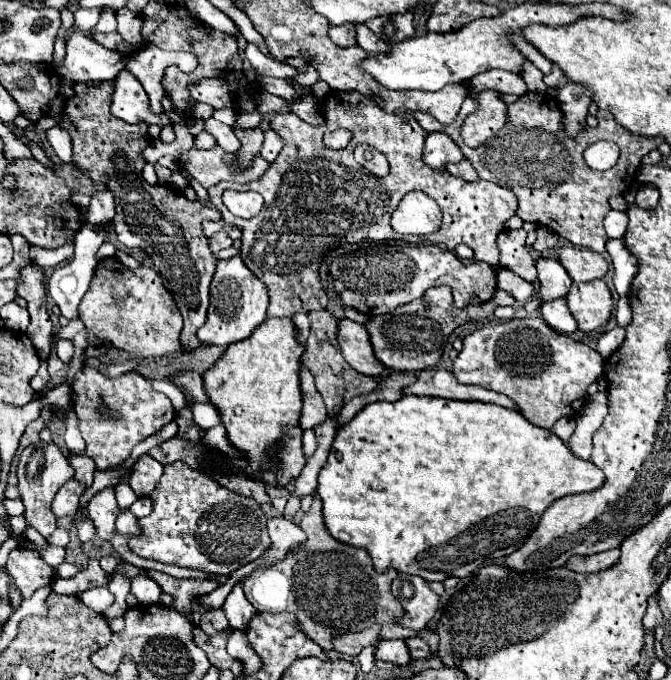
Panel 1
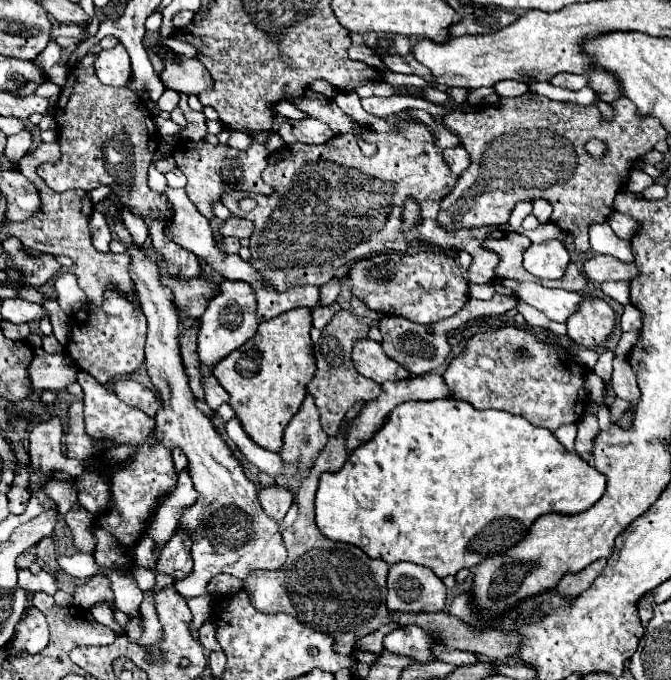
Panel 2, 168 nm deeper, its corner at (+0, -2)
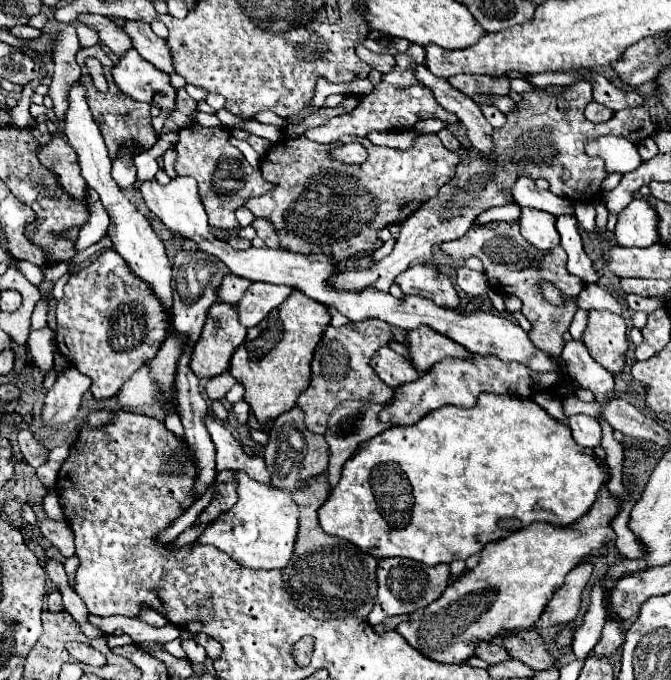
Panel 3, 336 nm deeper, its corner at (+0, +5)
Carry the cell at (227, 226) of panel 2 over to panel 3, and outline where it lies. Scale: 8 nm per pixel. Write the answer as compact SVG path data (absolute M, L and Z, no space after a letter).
M256 218L254 224L252 224L258 232L260 238L264 238L268 242L268 246L274 246L274 248L282 248L280 240L278 240L278 234L276 234L276 228L266 220L266 218Z

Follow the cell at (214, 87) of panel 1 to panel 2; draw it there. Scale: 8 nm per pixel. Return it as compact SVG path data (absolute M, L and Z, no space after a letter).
M180 55L180 59L182 59L182 63L168 63L164 59L166 71L160 75L160 79L168 89L174 89L174 91L180 91L186 95L198 95L214 85L206 67L202 67L202 61L188 59L182 55Z

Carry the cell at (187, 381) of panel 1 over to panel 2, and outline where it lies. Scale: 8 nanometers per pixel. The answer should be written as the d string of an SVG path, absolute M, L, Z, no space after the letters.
M210 375L204 379L204 389L206 389L206 403L212 411L216 411L222 403L228 401L226 391L222 391L222 387L216 383L216 377Z

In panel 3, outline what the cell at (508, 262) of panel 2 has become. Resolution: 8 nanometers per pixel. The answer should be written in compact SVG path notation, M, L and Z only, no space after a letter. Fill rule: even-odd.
M490 222L484 226L474 226L466 232L466 236L450 242L442 242L440 248L454 258L456 262L462 262L470 256L476 256L484 264L484 274L488 276L488 284L492 290L502 294L516 294L522 300L522 314L532 322L530 340L540 350L560 356L565 345L564 332L568 330L574 314L578 308L574 308L574 296L584 288L584 282L566 270L566 252L562 246L550 250L550 252L538 252L532 244L526 244L518 230L518 222ZM540 282L554 282L556 288L562 292L564 304L554 306L550 304L540 290Z

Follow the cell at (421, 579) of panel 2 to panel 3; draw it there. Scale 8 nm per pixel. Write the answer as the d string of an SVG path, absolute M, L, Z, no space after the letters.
M382 558L378 564L376 572L378 580L378 596L376 604L368 616L368 622L380 624L388 616L396 614L412 614L420 608L426 608L430 602L442 596L442 592L448 586L450 580L450 566L448 564L436 564L436 566L426 566L418 564L416 560L402 560L402 558Z

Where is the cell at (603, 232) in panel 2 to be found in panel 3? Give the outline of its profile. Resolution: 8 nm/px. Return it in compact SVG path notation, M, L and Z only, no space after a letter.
M576 204L576 220L580 222L582 228L598 232L596 224L594 224L594 206L592 204Z

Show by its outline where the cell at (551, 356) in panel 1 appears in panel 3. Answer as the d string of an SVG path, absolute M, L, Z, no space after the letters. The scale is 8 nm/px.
M472 354L472 360L460 360L460 358L446 358L440 364L436 364L432 370L422 374L416 382L408 382L394 390L392 400L384 406L378 418L382 418L390 426L410 426L416 424L422 416L428 412L452 404L458 408L472 408L482 392L498 392L498 394L514 394L522 398L534 396L534 392L552 390L560 384L558 374L540 374L532 372L524 364L518 362L502 362L496 356L476 356Z

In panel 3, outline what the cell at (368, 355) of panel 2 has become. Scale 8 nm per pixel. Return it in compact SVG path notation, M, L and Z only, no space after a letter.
M382 346L374 354L370 366L376 370L376 374L390 388L398 388L398 386L402 386L406 382L414 382L414 380L420 378L420 374L414 370L414 366L406 358L396 354L392 348L388 348L388 346Z

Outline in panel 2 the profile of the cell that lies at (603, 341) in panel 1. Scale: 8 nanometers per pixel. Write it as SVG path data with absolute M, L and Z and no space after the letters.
M626 305L624 313L620 317L620 329L622 329L622 333L626 333L626 331L638 331L640 327L642 327L640 311L634 305Z

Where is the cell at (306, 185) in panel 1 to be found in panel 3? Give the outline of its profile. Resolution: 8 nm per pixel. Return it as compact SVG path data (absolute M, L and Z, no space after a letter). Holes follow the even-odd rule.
M422 134L416 138L414 146L408 150L396 150L388 146L372 146L366 138L356 136L344 136L336 144L318 144L304 136L284 140L264 156L262 160L262 176L266 182L274 184L274 190L266 192L260 198L252 198L246 202L246 208L254 216L268 218L282 240L282 246L292 252L302 254L314 254L314 252L326 252L332 254L334 260L348 260L362 252L374 252L382 246L382 240L378 240L376 232L380 228L386 228L390 224L406 220L418 206L422 206L426 200L438 194L442 184L448 184L448 180L454 178L456 166L460 164L462 156L466 156L468 148L462 146L458 152L446 150L446 146L440 142L436 134ZM344 142L362 142L368 150L368 160L364 164L342 164L328 156L328 150L344 144Z

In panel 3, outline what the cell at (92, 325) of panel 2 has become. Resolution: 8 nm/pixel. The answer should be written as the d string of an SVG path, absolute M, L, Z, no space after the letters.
M108 250L88 266L82 266L78 274L70 274L70 280L64 286L64 296L56 306L56 346L70 364L92 378L92 396L96 400L106 400L112 398L114 392L118 392L118 388L142 364L158 354L158 348L166 338L166 320L170 320L170 316L162 312L162 304L158 304L158 296L150 292L150 284L138 280L138 276L130 272L130 266L126 260L122 260L122 256L118 256L118 252Z

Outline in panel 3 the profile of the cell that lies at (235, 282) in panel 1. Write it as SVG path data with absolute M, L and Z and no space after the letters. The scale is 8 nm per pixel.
M214 304L210 308L210 316L206 320L204 332L198 340L198 344L194 346L194 352L190 356L190 368L198 378L214 378L218 374L228 372L230 368L230 358L234 354L234 350L244 342L246 336L246 328L238 322L238 310L232 304Z

